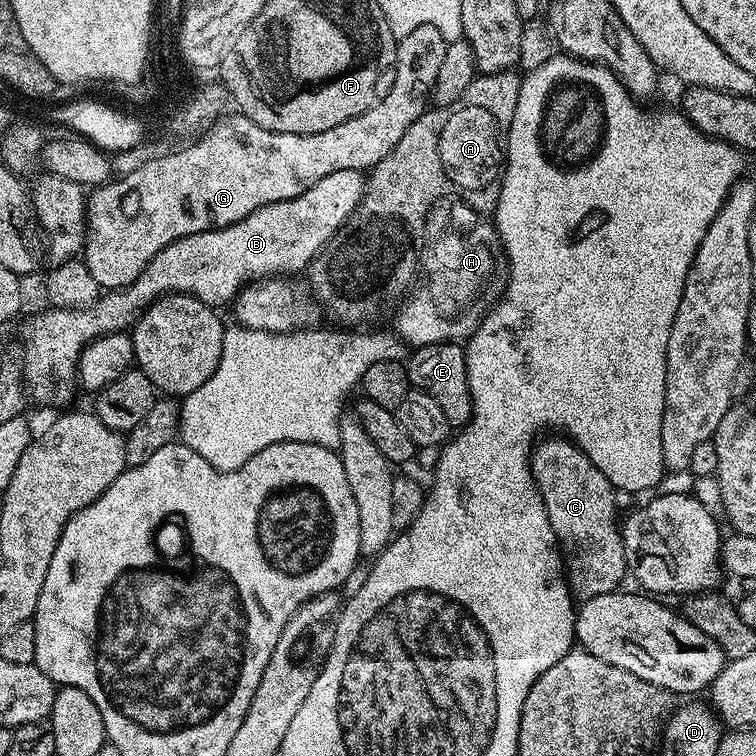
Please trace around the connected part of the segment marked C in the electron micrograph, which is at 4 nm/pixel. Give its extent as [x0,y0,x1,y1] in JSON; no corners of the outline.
[532,438,629,602]

